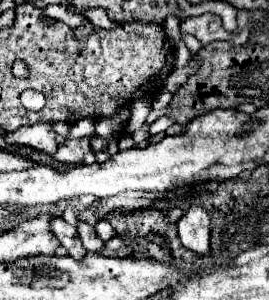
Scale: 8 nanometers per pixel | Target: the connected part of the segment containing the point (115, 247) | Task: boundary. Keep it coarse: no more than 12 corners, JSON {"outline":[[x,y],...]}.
{"outline":[[122,239],[105,242],[101,254],[113,258],[125,258],[132,252]]}

